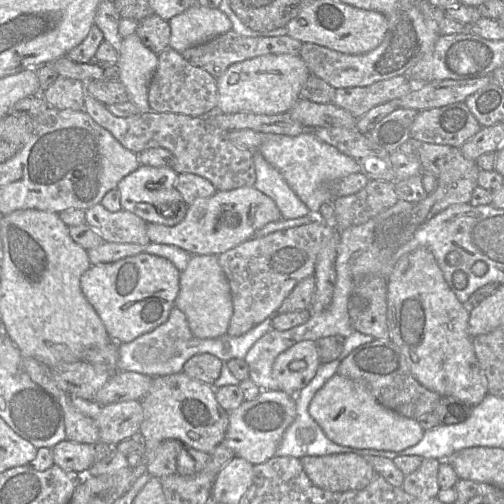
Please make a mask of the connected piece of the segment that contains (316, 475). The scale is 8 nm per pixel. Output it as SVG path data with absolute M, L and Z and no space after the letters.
M354 453L306 456L300 460L311 482L331 492L362 490L376 475L364 457Z

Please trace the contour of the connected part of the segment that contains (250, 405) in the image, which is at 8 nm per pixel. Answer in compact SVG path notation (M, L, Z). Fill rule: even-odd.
M281 390L262 391L252 401L244 401L237 409L228 413L229 425L224 442L236 456L253 465L267 462L276 455L284 432L296 417L295 396Z

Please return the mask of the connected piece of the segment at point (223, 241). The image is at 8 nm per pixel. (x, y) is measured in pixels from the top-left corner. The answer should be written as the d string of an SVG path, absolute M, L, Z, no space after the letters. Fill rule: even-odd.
M241 187L229 191L217 191L208 198L198 198L188 206L184 219L172 226L147 223L150 243L173 245L194 255L220 254L250 240L254 234L270 222L282 219L276 203L253 187Z

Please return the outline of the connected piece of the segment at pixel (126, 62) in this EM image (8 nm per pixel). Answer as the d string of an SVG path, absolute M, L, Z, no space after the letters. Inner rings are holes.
M136 34L122 39L117 61L119 81L124 85L129 101L140 113L151 111L148 102L148 87L158 64L158 55L147 48Z

